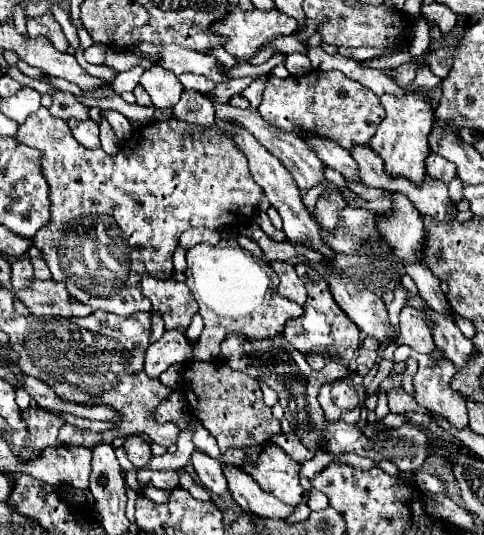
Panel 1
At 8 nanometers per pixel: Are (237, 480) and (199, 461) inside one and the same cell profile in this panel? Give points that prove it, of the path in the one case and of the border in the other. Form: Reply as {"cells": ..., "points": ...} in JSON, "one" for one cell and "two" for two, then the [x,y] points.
{"cells":"two","points":[[223,465],[222,468],[225,474],[225,479],[227,479],[228,481],[227,492]]}

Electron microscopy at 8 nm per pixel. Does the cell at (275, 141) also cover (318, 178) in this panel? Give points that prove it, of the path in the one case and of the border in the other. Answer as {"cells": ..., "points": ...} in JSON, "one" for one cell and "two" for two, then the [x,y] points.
{"cells":"one","points":[[304,167]]}

